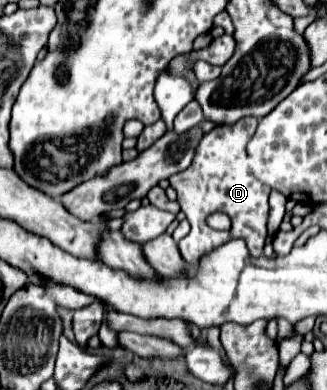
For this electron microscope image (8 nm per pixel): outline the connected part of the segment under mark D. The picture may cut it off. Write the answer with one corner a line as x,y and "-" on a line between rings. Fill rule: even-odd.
244,117
234,125
214,127
198,143
190,167
170,177
170,185
178,193
180,209
190,221
190,233
184,239
180,239
180,253
190,269
198,265
200,257
204,257
206,253
210,253
218,245
224,245
230,239
244,239
246,247
250,249
250,255
262,257
266,241
266,223
270,215
270,205
268,205
270,187
260,183
252,175
246,157
246,143
254,135
256,127
258,127
256,117
-
214,211
222,211
232,219
230,231
214,231
206,225
206,217

